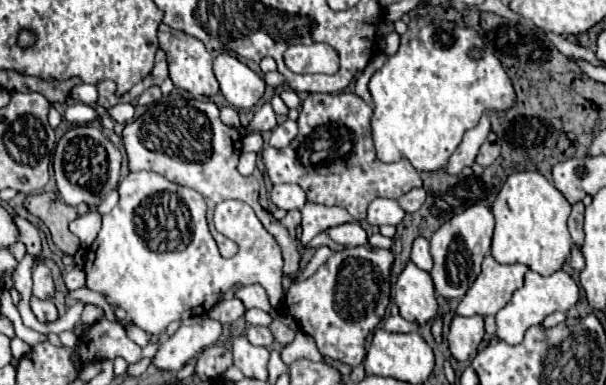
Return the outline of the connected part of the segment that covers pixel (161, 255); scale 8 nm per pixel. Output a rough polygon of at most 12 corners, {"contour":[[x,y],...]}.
{"contour":[[128,173],[86,285],[158,341],[270,269],[220,257],[204,197]]}

